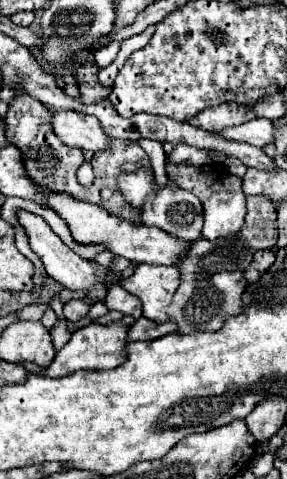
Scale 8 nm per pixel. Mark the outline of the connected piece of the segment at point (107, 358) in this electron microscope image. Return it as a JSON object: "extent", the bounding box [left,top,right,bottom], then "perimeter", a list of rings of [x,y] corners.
{"extent":[22,321,128,377],"perimeter":[[[122,321],[116,323],[108,323],[108,325],[100,325],[100,323],[90,323],[82,329],[78,329],[72,339],[56,353],[54,361],[50,363],[48,369],[38,367],[34,363],[22,363],[26,367],[26,371],[30,373],[46,373],[50,377],[64,377],[70,375],[74,371],[102,371],[102,369],[114,369],[120,363],[124,363],[124,359],[128,357],[126,353],[126,345],[128,345],[128,325],[124,325]]]}

